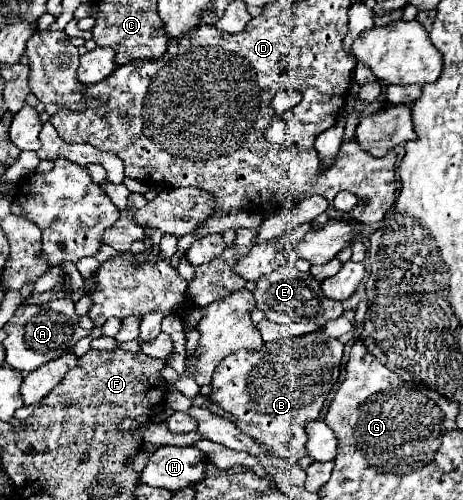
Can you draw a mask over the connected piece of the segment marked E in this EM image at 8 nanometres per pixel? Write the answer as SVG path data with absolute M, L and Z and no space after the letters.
M287 263L269 275L263 275L253 289L253 297L257 303L257 309L265 313L265 317L273 323L295 323L295 321L307 321L317 327L325 327L327 321L333 321L341 317L343 305L341 301L331 301L323 297L321 281L315 281L311 273L301 273L295 269L293 263Z

